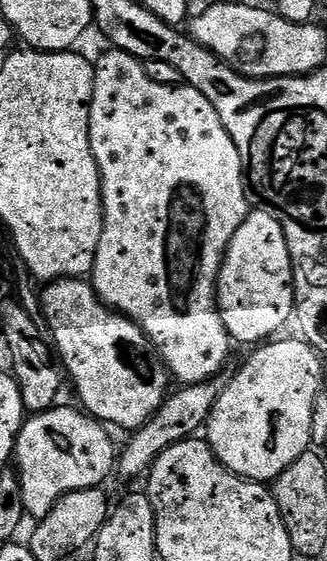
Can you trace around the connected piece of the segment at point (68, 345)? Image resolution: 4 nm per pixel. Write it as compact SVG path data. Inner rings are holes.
M84 278L59 279L50 282L46 287L49 288L40 292L45 326L51 336L56 358L68 382L69 379L73 382L73 387L77 390L78 397L81 398L80 406L94 419L110 428L122 427L125 433L136 431L165 404L171 391L171 386L169 387L171 376L166 371L161 358L153 350L153 344L130 319L117 314L106 303L101 302L100 297L93 290L92 282Z

